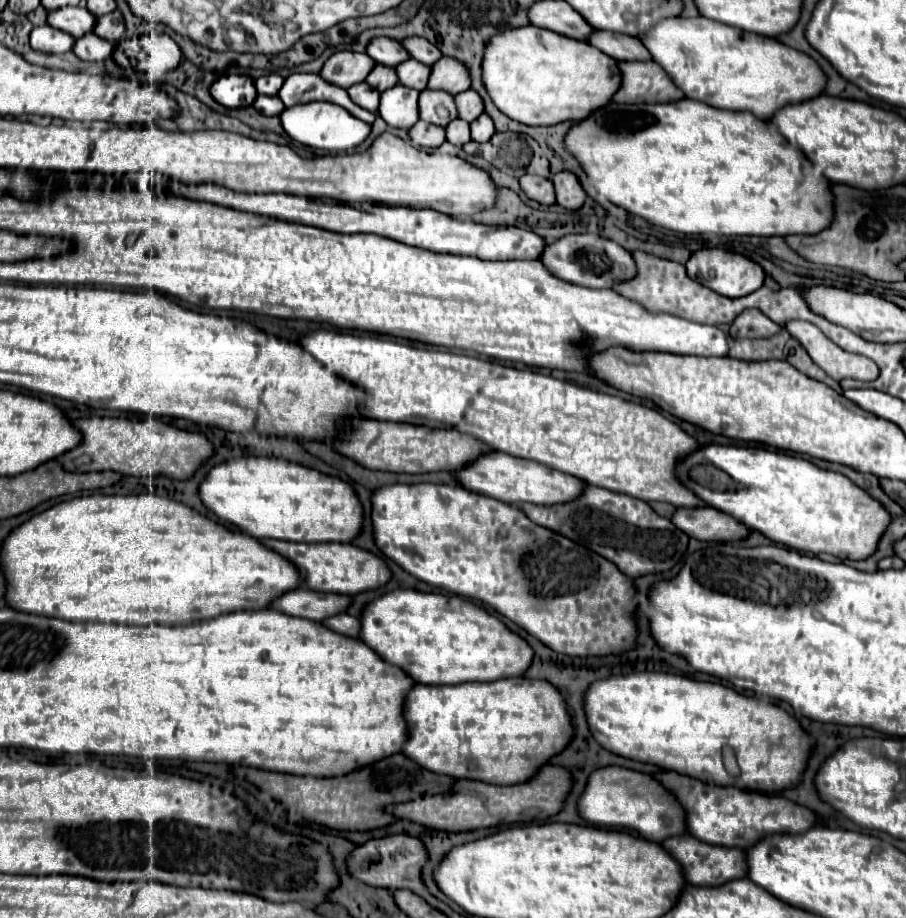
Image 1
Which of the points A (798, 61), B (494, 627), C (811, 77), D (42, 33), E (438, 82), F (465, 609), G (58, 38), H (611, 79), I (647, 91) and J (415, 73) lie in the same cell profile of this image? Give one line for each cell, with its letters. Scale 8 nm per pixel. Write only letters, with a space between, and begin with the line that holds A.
A C
B F
D G
E
H
I
J

